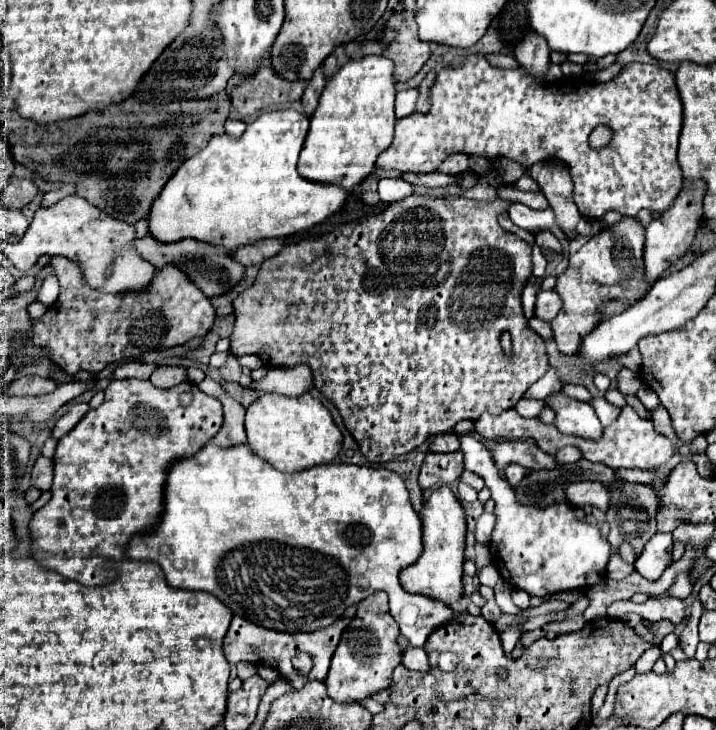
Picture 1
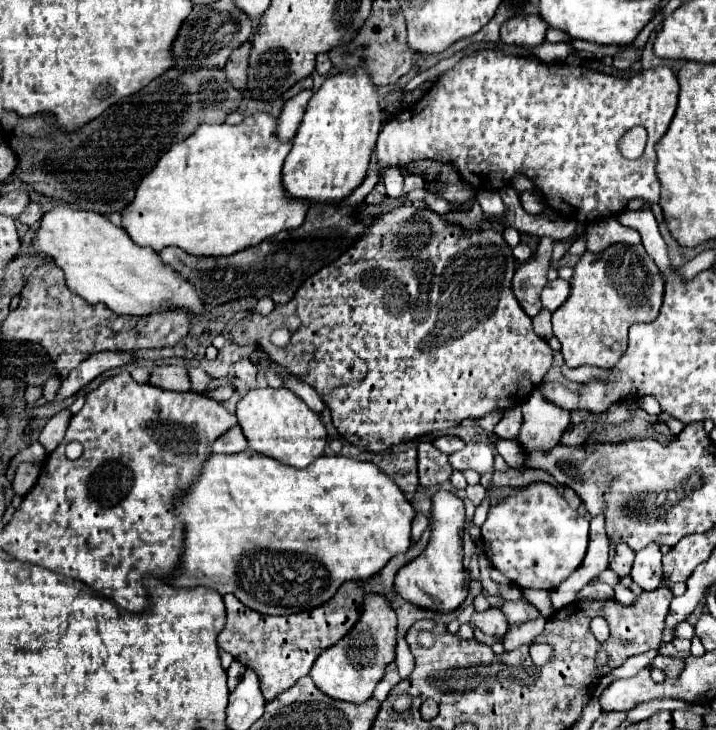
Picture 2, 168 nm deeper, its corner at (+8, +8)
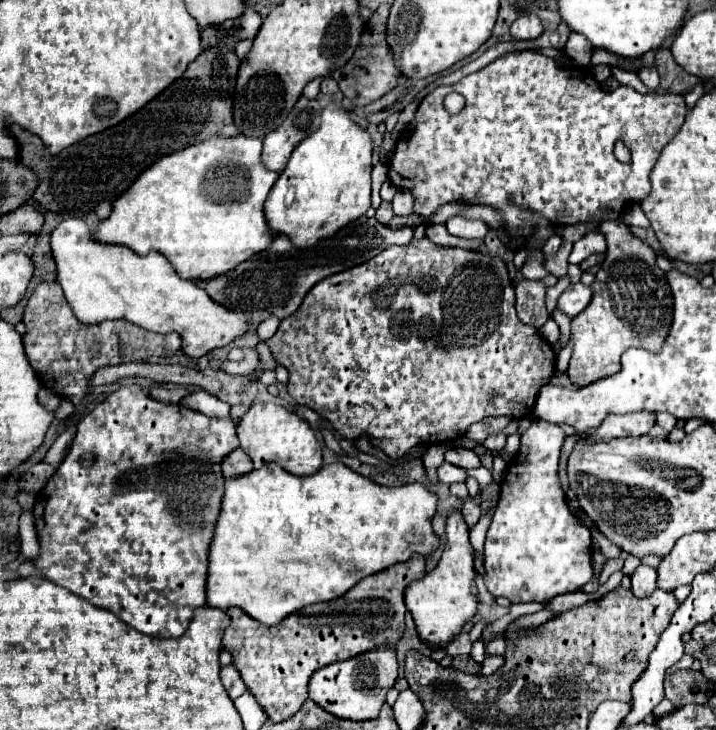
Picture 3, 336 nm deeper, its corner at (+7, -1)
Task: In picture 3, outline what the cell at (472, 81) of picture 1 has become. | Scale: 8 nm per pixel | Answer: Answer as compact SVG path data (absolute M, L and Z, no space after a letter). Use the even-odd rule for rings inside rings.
M521 51L521 53L509 53L509 55L503 55L499 57L497 61L489 63L487 67L479 69L477 73L471 73L467 77L463 77L461 81L453 83L453 85L441 85L437 87L435 91L431 91L419 105L413 121L409 123L409 127L405 129L403 137L397 141L395 145L395 151L389 159L389 181L399 187L399 189L407 189L415 195L415 213L417 215L423 215L423 217L431 217L435 213L435 209L443 203L449 203L449 201L465 201L465 203L481 203L481 205L493 205L495 209L501 211L503 215L503 223L505 223L505 229L515 235L515 237L529 237L533 233L533 221L529 221L529 217L525 215L527 209L539 213L541 217L545 217L547 221L555 223L555 225L575 225L575 223L587 223L587 221L593 221L593 223L599 223L599 221L607 221L607 219L619 219L621 213L623 213L623 205L625 203L631 203L631 201L641 201L645 199L649 193L651 193L651 181L649 181L649 171L657 159L657 155L661 153L661 149L669 143L669 139L679 131L679 127L683 125L683 119L685 119L685 113L687 113L687 105L685 105L685 99L683 95L675 95L675 93L639 93L631 87L617 87L615 91L607 91L603 89L587 71L579 69L579 67L573 67L573 69L567 69L567 67L559 67L551 57L545 57L545 55L539 55L539 53L531 53L531 51ZM447 93L461 93L465 97L465 107L461 113L457 115L449 115L443 107L443 99ZM615 141L623 141L631 151L633 151L633 161L631 163L619 163L613 155L613 145Z

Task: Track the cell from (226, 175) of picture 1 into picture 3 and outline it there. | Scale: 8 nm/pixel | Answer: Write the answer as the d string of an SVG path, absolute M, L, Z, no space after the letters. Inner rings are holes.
M237 135L237 137L213 137L213 139L205 139L193 147L185 147L173 155L167 155L165 159L159 159L153 167L149 167L149 171L137 179L137 183L133 183L133 187L129 187L129 191L125 191L125 195L121 195L121 199L117 199L117 203L113 203L113 211L109 215L107 221L101 221L97 231L95 231L95 239L103 241L103 243L115 243L115 245L125 245L129 249L133 249L135 253L147 255L149 251L159 251L165 259L169 259L169 263L173 263L173 269L183 277L183 279L209 279L211 275L223 275L225 271L237 267L239 263L247 261L249 257L253 257L259 251L265 251L271 241L273 241L273 231L265 219L265 211L263 211L263 203L271 191L271 187L275 185L275 181L279 179L277 171L269 171L263 161L261 161L261 149L263 149L263 141L259 137L245 137L245 135Z

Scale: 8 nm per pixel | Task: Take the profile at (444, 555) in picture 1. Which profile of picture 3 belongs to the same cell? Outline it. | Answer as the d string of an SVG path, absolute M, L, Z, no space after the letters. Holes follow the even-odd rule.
M453 511L447 517L445 535L447 543L443 547L443 555L435 565L435 569L425 573L425 577L417 579L417 583L409 583L409 587L405 589L405 605L415 619L417 633L423 641L431 645L447 645L477 611L473 549L469 545L469 527L461 511Z

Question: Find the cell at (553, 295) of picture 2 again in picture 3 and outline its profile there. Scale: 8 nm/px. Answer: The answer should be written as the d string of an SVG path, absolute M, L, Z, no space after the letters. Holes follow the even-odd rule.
M575 283L575 285L569 285L561 293L561 297L557 301L557 309L563 311L567 317L575 317L589 305L589 299L591 299L589 287L581 285L581 283Z

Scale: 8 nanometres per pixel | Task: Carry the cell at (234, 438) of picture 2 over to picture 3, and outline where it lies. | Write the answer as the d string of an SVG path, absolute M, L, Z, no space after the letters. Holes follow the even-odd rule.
M237 447L231 455L227 455L221 461L221 469L223 469L223 475L225 477L237 477L237 475L243 475L243 471L251 471L253 469L253 463L245 455L245 451L241 447Z

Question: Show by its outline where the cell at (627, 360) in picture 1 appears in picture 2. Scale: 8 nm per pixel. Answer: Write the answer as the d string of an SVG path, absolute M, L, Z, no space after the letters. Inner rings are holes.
M614 244L600 254L586 252L574 266L570 298L552 314L564 362L570 368L584 364L612 368L626 350L630 326L658 318L662 296L664 278L644 246Z

